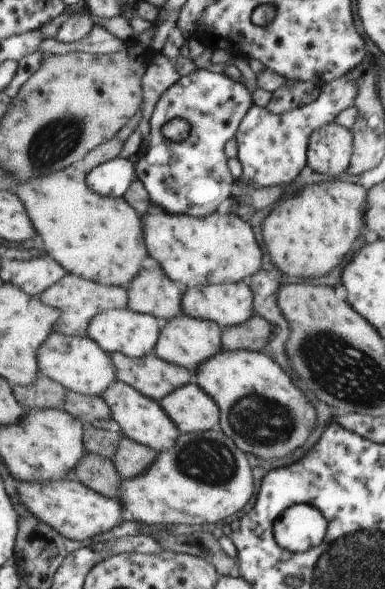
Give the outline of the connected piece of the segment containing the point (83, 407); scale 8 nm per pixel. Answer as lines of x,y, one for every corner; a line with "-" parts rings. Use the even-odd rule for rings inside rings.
67,390
62,409
85,425
97,419
112,419
110,405
101,396
78,394
73,390

